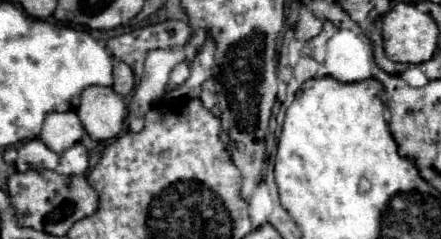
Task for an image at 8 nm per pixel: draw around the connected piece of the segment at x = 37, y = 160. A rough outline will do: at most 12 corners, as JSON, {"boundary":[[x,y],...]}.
{"boundary":[[38,138],[18,148],[16,170],[54,170],[58,154]]}

